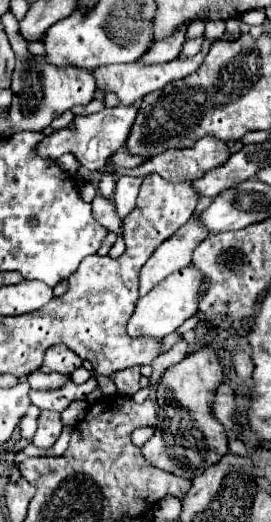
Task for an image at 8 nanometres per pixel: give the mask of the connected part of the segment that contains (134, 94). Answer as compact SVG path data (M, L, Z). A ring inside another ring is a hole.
M204 41L202 44L202 51L190 59L174 59L174 61L168 61L168 63L162 63L162 65L154 65L154 67L138 67L138 63L128 63L128 65L106 65L106 67L98 67L92 71L94 79L96 79L96 89L104 95L108 93L114 93L122 105L134 105L138 103L144 95L156 91L156 89L162 89L164 85L168 85L170 81L174 79L182 79L186 73L192 73L200 67L200 63L204 61L206 53L210 49L212 41Z

